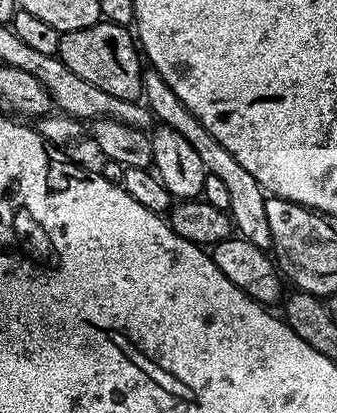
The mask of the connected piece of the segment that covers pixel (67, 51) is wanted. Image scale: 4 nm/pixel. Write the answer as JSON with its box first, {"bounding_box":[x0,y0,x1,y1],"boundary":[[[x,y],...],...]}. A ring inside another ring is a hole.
{"bounding_box":[56,20,144,101],"boundary":[[[101,20],[92,27],[68,31],[62,34],[56,55],[68,71],[80,75],[80,79],[88,79],[88,83],[100,87],[100,91],[108,91],[108,95],[116,95],[116,99],[137,101],[142,97],[144,57],[136,44],[135,34],[125,25]]]}

